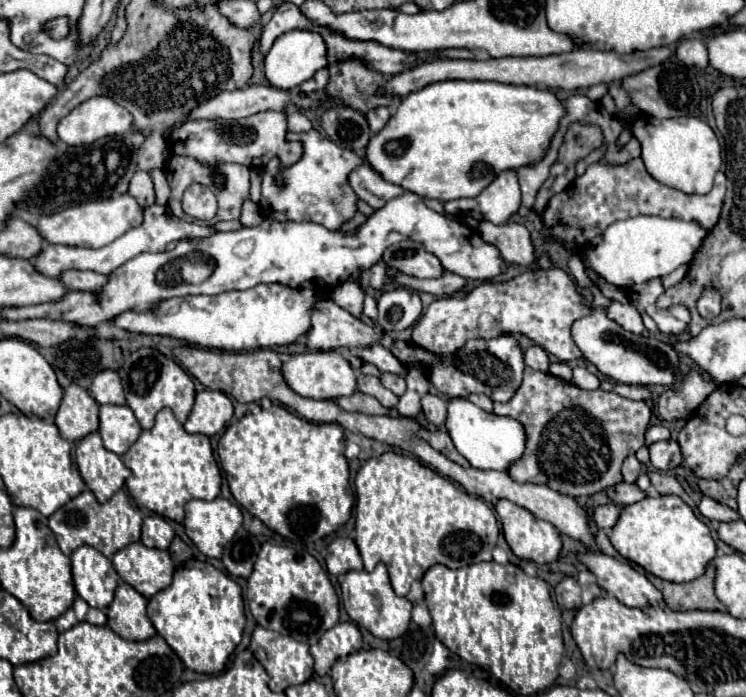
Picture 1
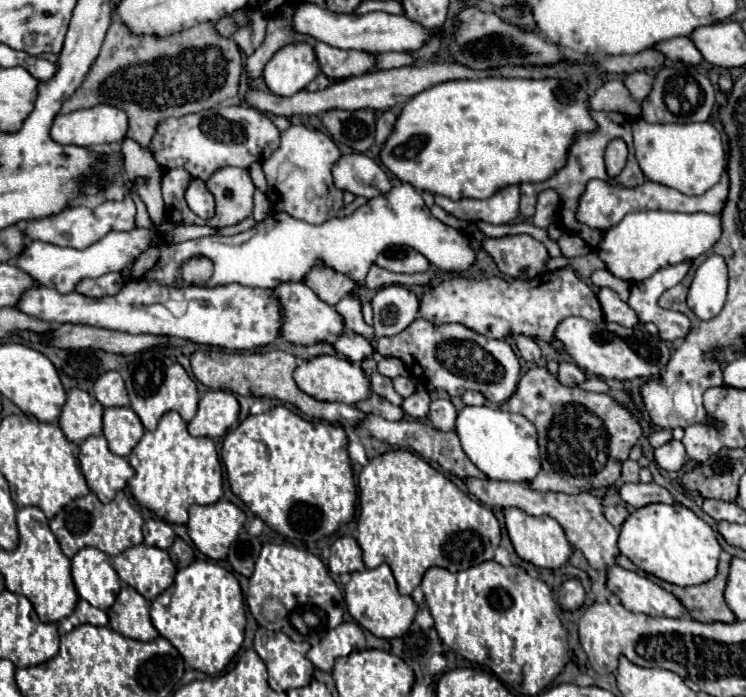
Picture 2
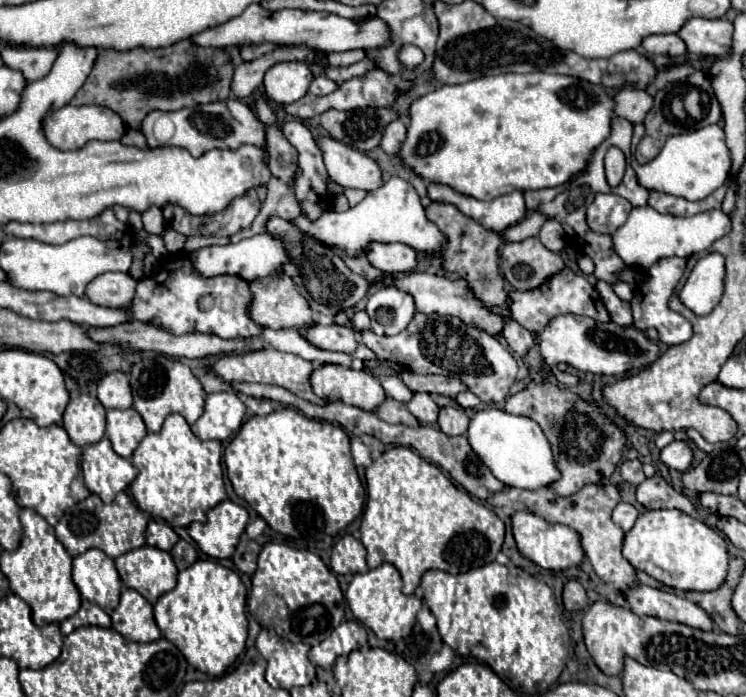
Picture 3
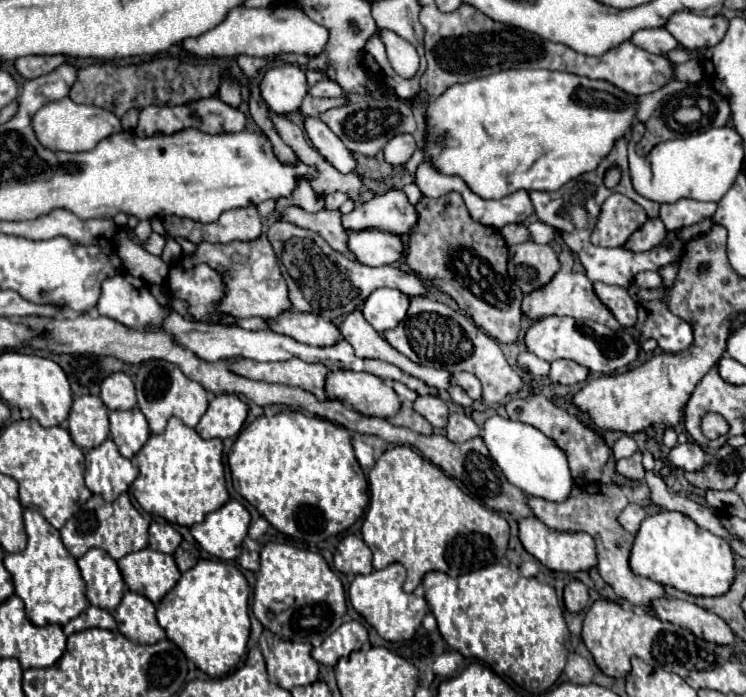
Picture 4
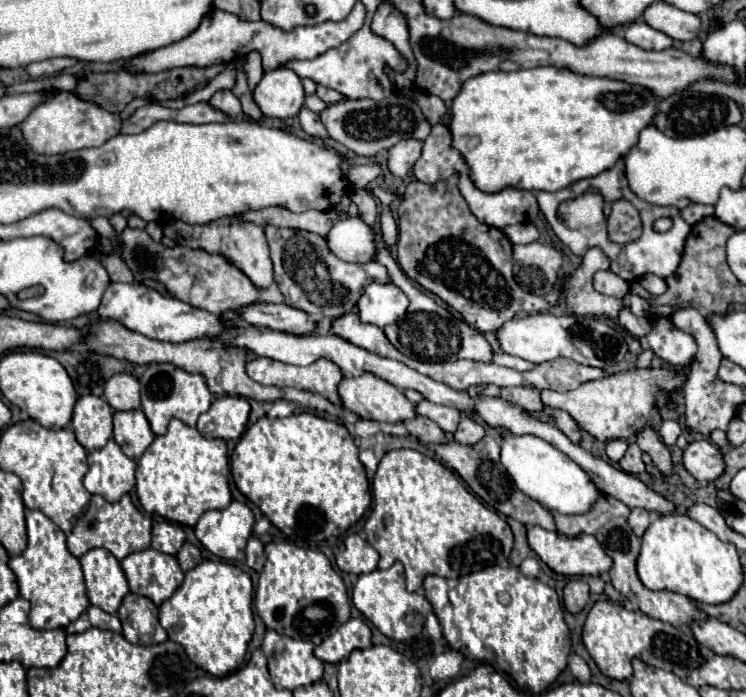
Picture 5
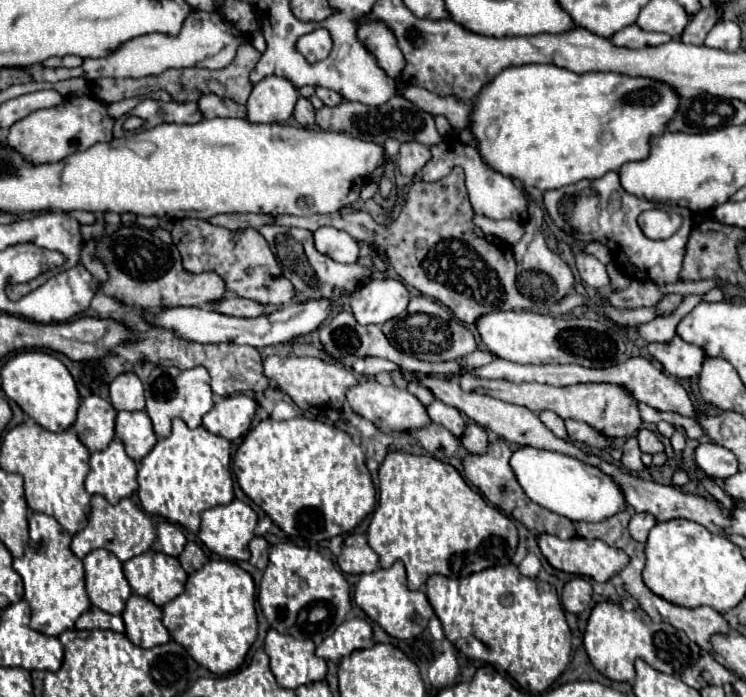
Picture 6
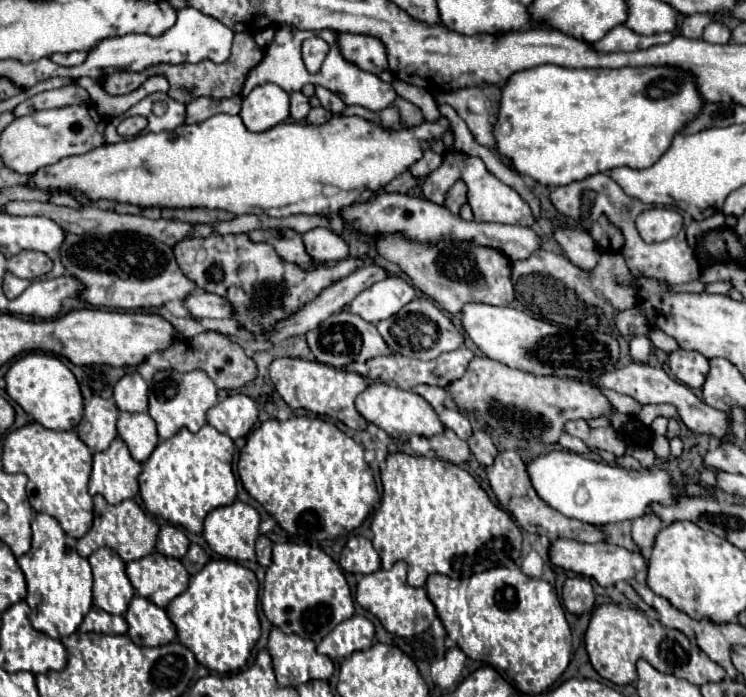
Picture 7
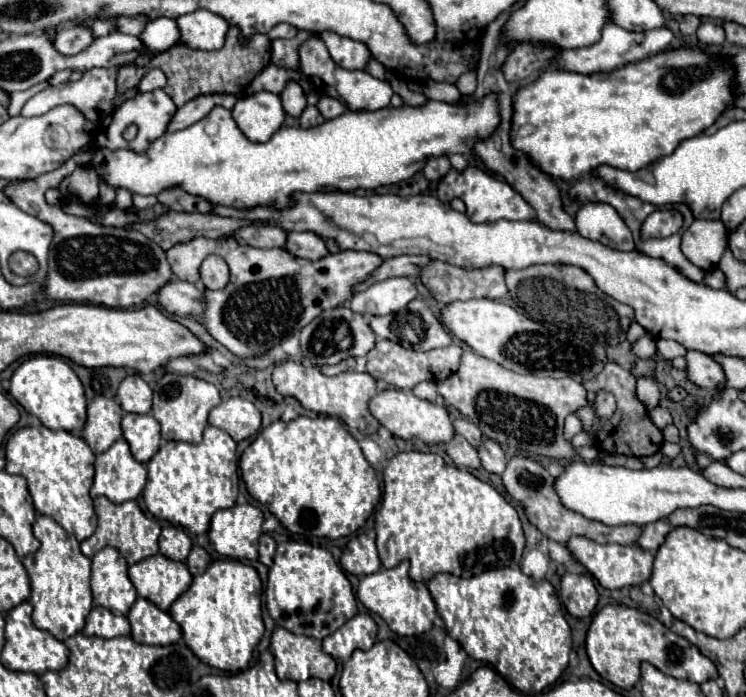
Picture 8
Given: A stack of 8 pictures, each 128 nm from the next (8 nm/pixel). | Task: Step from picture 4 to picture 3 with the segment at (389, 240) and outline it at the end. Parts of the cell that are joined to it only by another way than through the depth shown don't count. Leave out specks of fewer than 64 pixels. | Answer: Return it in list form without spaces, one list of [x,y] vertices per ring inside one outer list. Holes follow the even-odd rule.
[[[372,244],[366,258],[374,268],[386,274],[408,274],[418,264],[416,252],[406,244]]]

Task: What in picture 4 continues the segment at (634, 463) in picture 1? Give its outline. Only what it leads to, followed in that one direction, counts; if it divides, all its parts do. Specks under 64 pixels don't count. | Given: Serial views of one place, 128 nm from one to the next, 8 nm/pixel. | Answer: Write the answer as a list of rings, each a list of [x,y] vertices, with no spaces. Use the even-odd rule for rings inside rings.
[[[636,452],[634,456],[630,458],[624,458],[624,460],[618,460],[616,462],[616,470],[630,478],[630,480],[644,480],[644,468],[642,468],[642,454]]]

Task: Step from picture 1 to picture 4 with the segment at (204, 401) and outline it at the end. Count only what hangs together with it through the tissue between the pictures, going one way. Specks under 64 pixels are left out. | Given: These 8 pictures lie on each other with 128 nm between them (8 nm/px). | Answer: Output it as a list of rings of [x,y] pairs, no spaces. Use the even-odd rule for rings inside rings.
[[[216,394],[206,414],[200,418],[196,432],[202,438],[230,438],[236,436],[246,420],[248,406],[236,394]]]

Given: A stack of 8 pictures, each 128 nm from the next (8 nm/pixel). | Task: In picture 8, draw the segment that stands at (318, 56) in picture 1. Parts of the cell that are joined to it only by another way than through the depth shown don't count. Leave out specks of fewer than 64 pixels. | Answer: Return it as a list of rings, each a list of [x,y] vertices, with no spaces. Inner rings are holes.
[[[262,90],[240,98],[232,110],[232,116],[248,140],[266,142],[282,126],[284,106],[278,94]]]

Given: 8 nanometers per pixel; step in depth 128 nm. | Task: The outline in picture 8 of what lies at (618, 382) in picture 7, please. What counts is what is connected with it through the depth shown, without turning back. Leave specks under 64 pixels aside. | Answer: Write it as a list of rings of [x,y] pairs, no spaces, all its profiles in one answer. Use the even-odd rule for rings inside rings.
[[[638,378],[636,380],[636,396],[648,410],[654,410],[660,402],[660,386],[652,378]]]

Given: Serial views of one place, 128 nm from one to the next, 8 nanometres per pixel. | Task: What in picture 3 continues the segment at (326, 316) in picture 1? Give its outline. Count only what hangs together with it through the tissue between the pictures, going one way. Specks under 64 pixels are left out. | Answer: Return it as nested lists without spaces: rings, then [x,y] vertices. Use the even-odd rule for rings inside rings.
[[[276,274],[266,280],[256,280],[250,282],[250,290],[254,294],[252,304],[250,304],[250,316],[254,322],[272,328],[272,330],[284,330],[284,328],[296,328],[296,330],[306,330],[314,326],[314,310],[308,306],[308,300],[296,290],[296,284],[292,278],[286,274]]]

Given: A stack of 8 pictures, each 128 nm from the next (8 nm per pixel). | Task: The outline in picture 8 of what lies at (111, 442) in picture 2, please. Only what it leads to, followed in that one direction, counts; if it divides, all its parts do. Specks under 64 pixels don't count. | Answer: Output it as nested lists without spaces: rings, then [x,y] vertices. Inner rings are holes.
[[[124,414],[122,432],[138,462],[148,462],[162,444],[160,424],[150,414]]]

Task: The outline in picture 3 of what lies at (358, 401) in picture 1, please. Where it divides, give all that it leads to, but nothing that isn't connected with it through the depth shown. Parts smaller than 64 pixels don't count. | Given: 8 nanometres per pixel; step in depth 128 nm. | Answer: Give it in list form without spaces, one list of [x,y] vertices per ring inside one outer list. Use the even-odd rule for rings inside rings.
[[[386,398],[378,408],[376,414],[392,424],[406,424],[406,426],[418,426],[418,420],[408,412],[406,404],[396,402],[394,398]]]

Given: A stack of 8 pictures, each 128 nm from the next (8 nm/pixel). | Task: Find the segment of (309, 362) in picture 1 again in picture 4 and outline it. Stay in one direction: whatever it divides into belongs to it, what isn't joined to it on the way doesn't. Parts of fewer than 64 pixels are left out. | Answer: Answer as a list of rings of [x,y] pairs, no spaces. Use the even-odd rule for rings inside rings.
[[[332,370],[326,378],[324,390],[328,398],[336,398],[366,416],[388,418],[400,408],[400,400],[392,386],[368,372]]]

